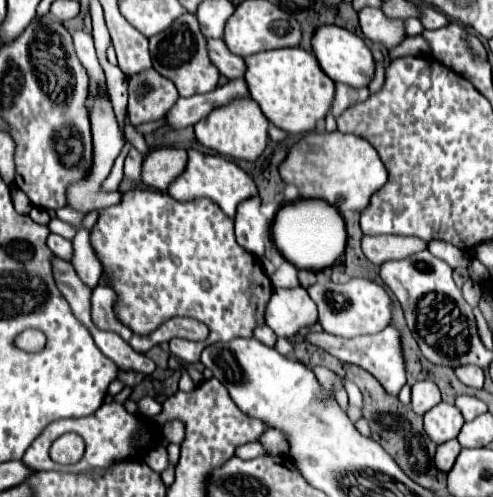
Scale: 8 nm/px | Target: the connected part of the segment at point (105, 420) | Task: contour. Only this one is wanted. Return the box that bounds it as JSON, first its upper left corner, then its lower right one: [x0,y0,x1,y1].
[23,403,141,473]

